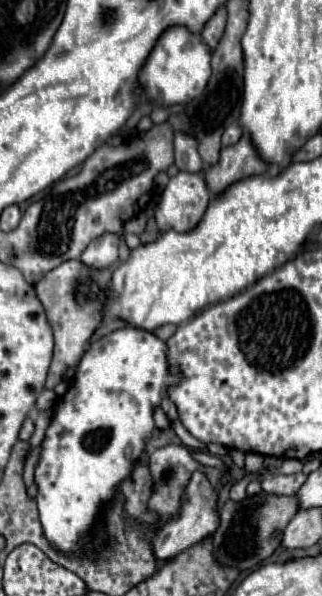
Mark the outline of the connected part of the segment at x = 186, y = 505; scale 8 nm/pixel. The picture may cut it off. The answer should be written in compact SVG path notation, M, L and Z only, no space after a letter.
M194 471L188 485L184 487L184 495L182 495L182 503L178 509L178 517L166 521L156 539L154 539L154 555L160 561L166 561L178 553L182 553L184 549L192 547L194 543L198 543L200 539L212 535L218 527L220 519L218 519L218 493L212 487L212 483L208 481L208 477L202 471Z

